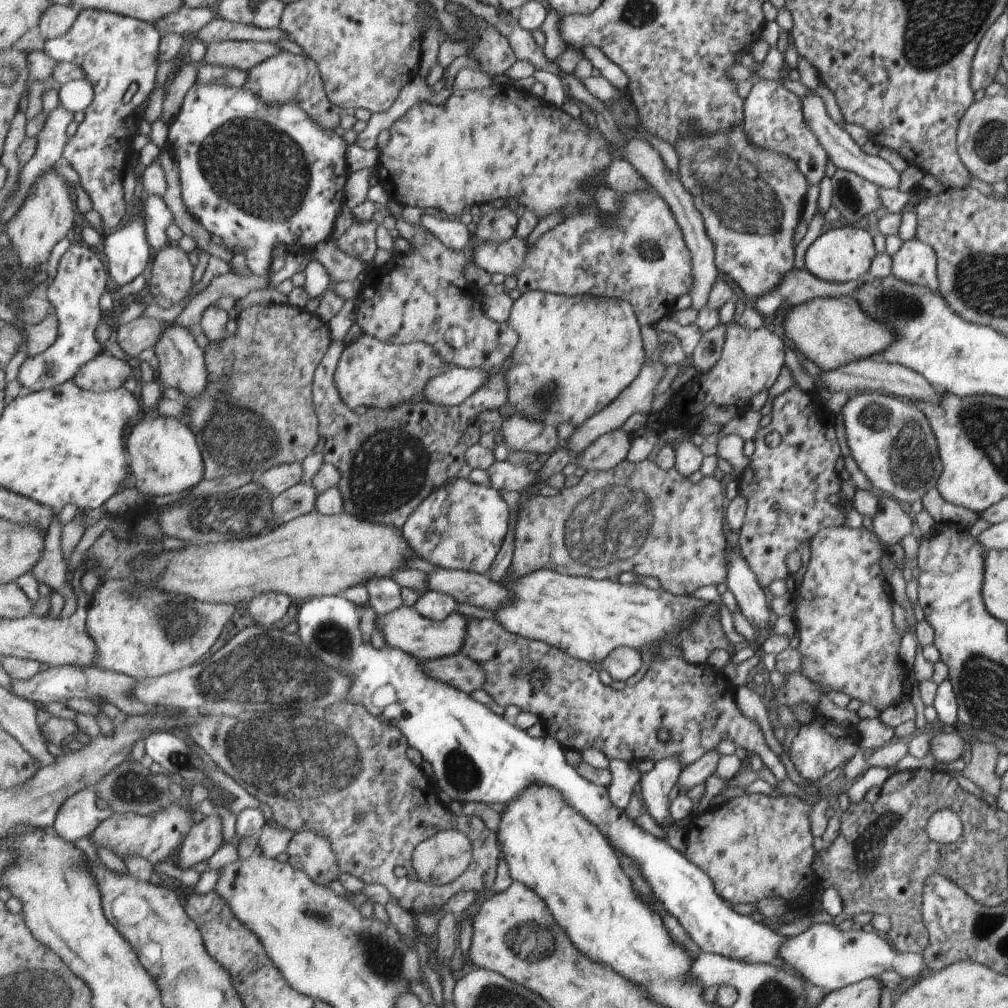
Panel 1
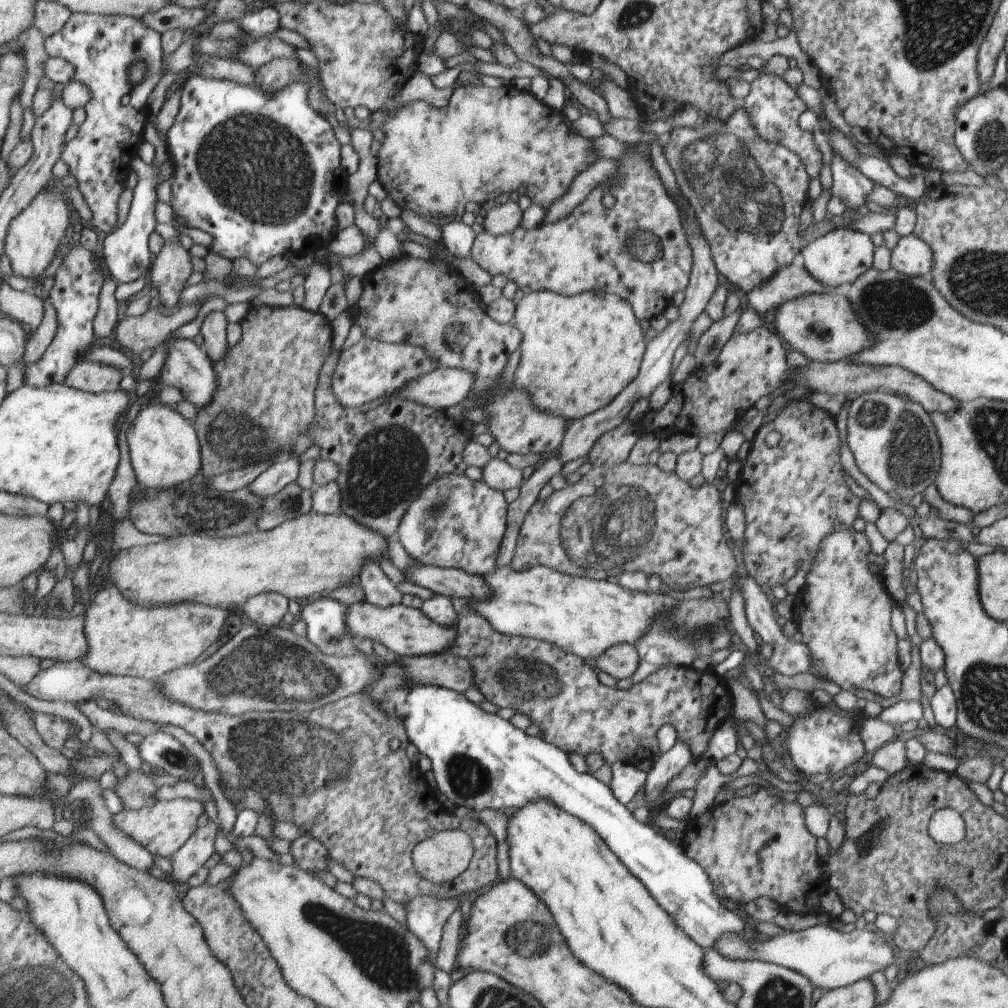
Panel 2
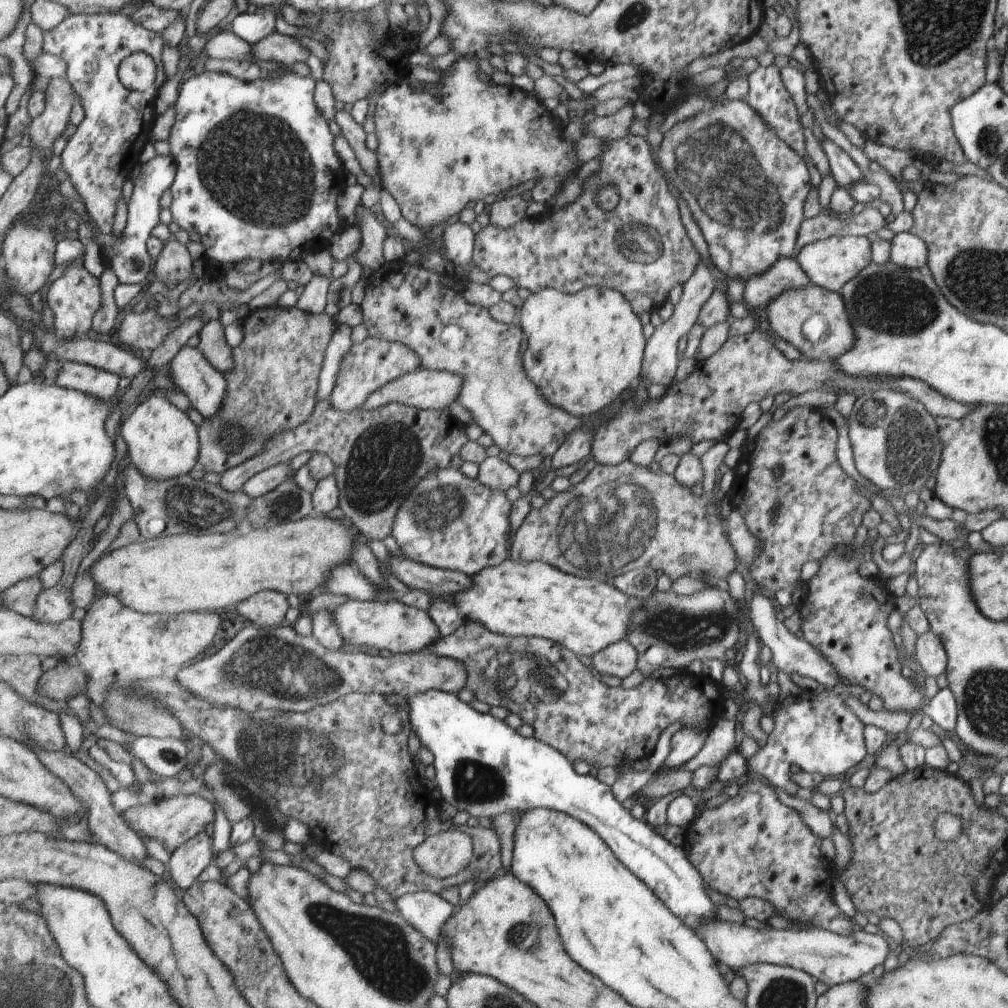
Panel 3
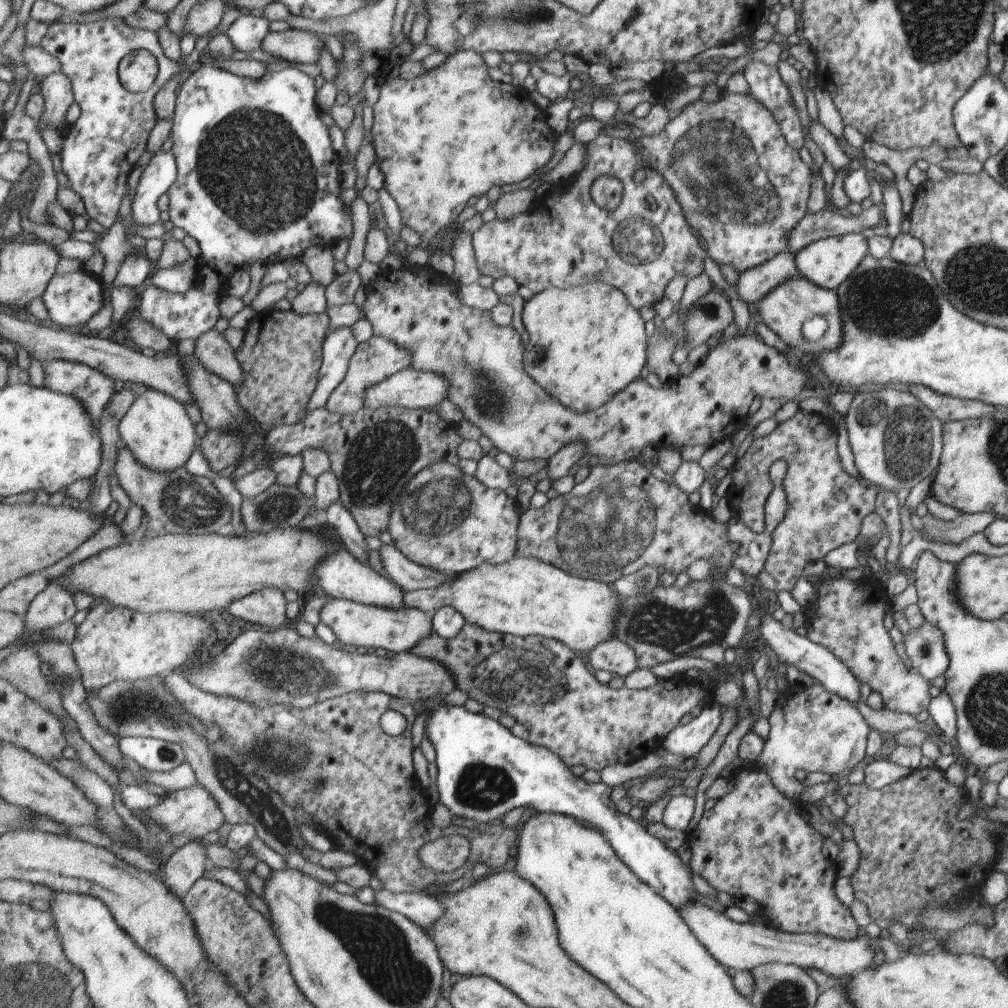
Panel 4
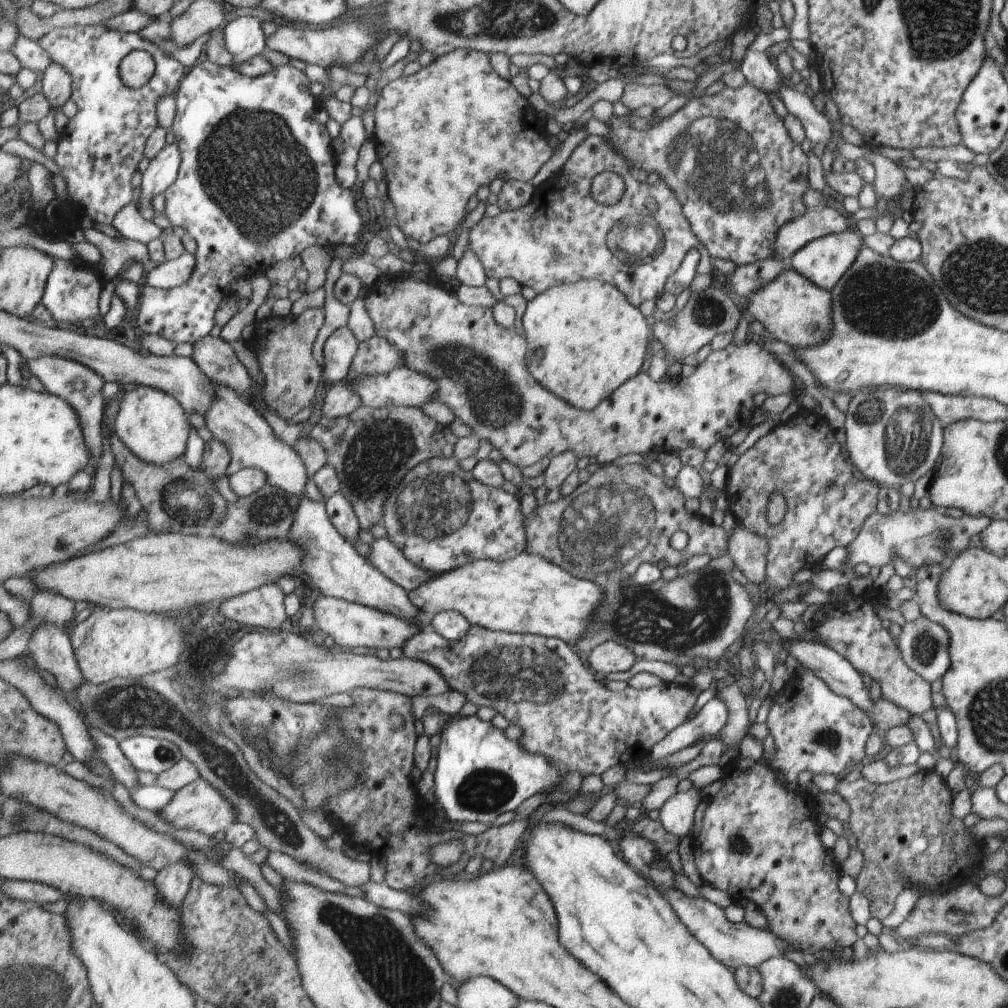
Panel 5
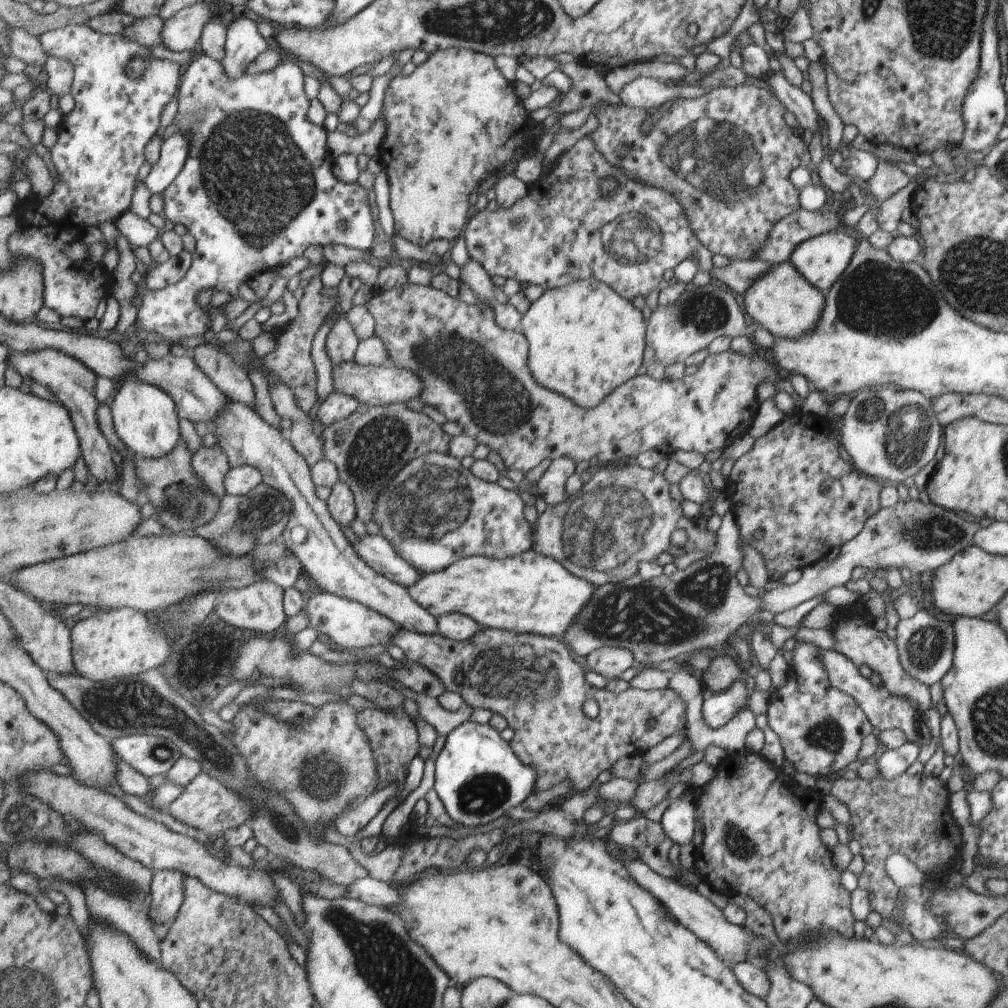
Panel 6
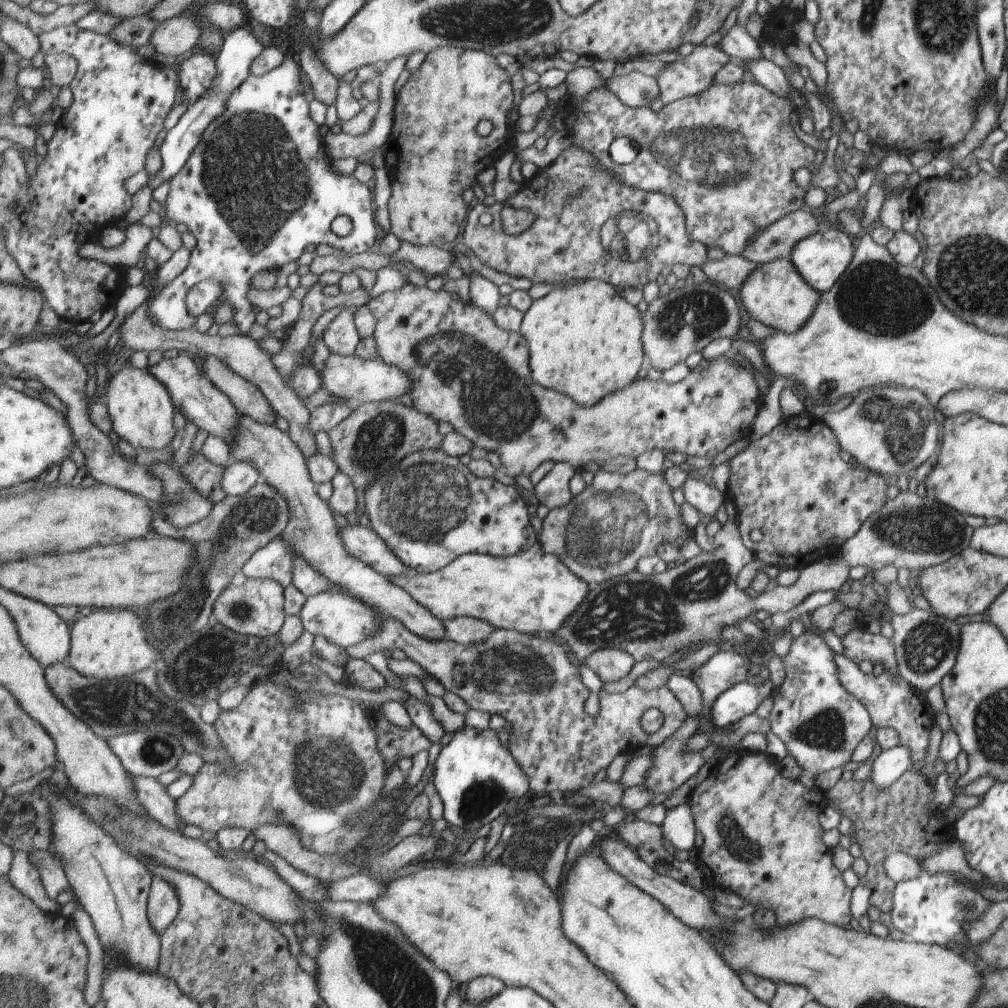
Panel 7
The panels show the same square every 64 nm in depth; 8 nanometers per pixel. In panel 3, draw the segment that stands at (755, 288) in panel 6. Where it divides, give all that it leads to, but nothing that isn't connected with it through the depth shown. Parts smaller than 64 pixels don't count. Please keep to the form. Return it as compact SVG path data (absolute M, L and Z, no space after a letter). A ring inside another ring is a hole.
M811 284L802 289L789 289L776 296L765 309L769 326L775 335L791 344L800 352L802 358L811 362L817 359L833 361L847 351L851 351L856 344L856 334L850 323L847 304L836 291L829 291ZM813 314L821 314L823 322L829 326L829 334L825 334L819 342L807 342L801 334L801 324Z

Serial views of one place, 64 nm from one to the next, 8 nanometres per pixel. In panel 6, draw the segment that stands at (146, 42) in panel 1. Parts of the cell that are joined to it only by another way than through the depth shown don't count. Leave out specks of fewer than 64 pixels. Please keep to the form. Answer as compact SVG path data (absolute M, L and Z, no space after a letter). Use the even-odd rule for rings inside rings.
M87 23L82 25L69 25L62 29L54 29L53 31L47 31L45 34L40 36L40 41L43 43L46 53L51 57L58 58L67 58L71 61L71 64L74 66L75 76L74 83L72 86L72 98L75 100L75 107L73 108L70 114L67 114L62 118L62 121L56 126L59 133L59 138L57 144L49 150L50 160L53 162L53 166L57 170L58 180L54 179L55 188L54 193L42 201L37 198L35 200L31 197L26 202L17 203L16 210L17 214L20 216L20 228L16 235L11 239L11 249L13 253L21 255L22 257L29 257L30 259L39 259L39 262L43 264L43 305L50 308L58 316L68 317L77 319L80 322L85 322L91 320L91 318L96 318L98 307L100 306L100 301L102 301L103 294L98 291L98 286L94 286L91 280L83 280L85 278L85 273L82 272L83 264L91 264L93 266L93 272L105 272L104 276L107 276L109 272L105 270L103 264L95 265L93 261L89 259L74 261L72 258L69 258L68 255L64 252L64 246L69 244L77 238L82 239L85 236L86 229L88 227L88 222L101 222L105 218L99 218L97 210L125 210L125 208L131 208L131 202L133 202L133 194L135 194L135 182L138 180L140 175L141 167L147 162L146 160L146 148L148 142L155 136L158 136L161 133L161 117L163 112L163 107L171 102L175 96L178 96L180 92L180 82L182 81L183 75L181 75L181 66L171 60L154 58L151 57L151 48L147 45L142 45L139 41L134 41L121 33L116 35L108 35L102 32L97 32L97 29L94 29L92 26L89 26ZM137 57L145 57L149 61L149 68L146 70L146 73L138 79L132 79L130 76L127 76L126 66L129 64L130 60Z

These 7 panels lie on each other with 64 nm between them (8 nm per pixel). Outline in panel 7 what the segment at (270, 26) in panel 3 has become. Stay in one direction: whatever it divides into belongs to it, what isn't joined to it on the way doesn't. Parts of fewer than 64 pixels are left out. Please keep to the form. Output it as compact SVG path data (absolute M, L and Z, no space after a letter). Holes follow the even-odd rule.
M237 27L226 35L222 51L216 59L218 74L213 80L212 86L205 95L195 100L187 108L183 118L179 120L179 124L167 136L162 136L165 137L165 142L161 146L162 167L157 174L150 178L149 187L151 189L159 188L161 184L165 184L167 180L171 180L176 174L184 170L184 166L201 142L203 133L209 128L214 118L225 112L227 98L248 79L248 76L252 73L252 64L256 62L257 57L265 48L264 41L255 38L249 27Z

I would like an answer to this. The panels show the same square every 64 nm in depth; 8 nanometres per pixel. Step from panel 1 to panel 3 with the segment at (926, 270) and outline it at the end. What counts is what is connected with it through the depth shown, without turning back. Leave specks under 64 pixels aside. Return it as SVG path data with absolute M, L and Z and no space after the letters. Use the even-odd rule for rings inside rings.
M895 233L890 243L890 261L904 269L927 266L928 247L920 237L908 233Z

